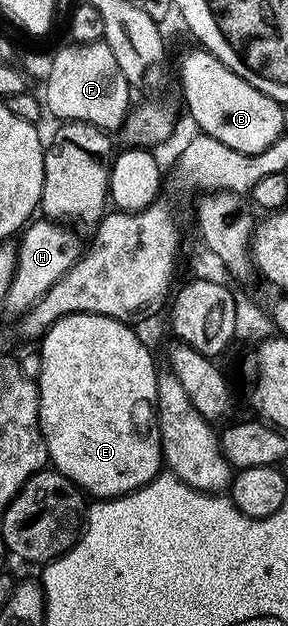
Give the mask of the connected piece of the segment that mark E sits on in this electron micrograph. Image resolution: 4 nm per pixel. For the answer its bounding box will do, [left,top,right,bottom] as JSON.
[38,315,163,500]

